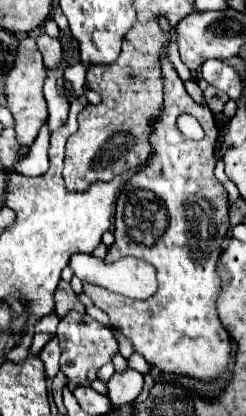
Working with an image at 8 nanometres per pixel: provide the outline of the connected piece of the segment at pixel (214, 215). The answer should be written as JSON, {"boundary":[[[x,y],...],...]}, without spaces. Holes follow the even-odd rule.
{"boundary":[[[162,58],[162,74],[164,74],[164,112],[160,122],[154,126],[152,146],[154,156],[150,164],[140,174],[132,176],[126,182],[126,188],[118,196],[116,202],[116,222],[114,222],[114,244],[108,248],[104,262],[116,262],[118,258],[134,256],[146,258],[158,270],[158,294],[148,298],[146,302],[134,302],[132,298],[122,298],[122,294],[110,294],[102,290],[102,286],[90,286],[84,282],[84,294],[88,294],[102,312],[110,318],[110,328],[126,338],[130,338],[134,350],[146,358],[148,364],[156,366],[164,374],[172,376],[190,376],[200,382],[216,382],[220,374],[228,366],[228,342],[230,334],[224,330],[216,300],[220,296],[220,276],[216,272],[216,262],[222,252],[222,236],[228,232],[228,194],[224,186],[214,176],[216,156],[214,148],[218,144],[218,124],[208,106],[198,106],[188,92],[184,90],[184,82],[178,78],[174,66]],[[178,114],[192,114],[198,118],[206,136],[202,140],[188,140],[176,126]]]}

